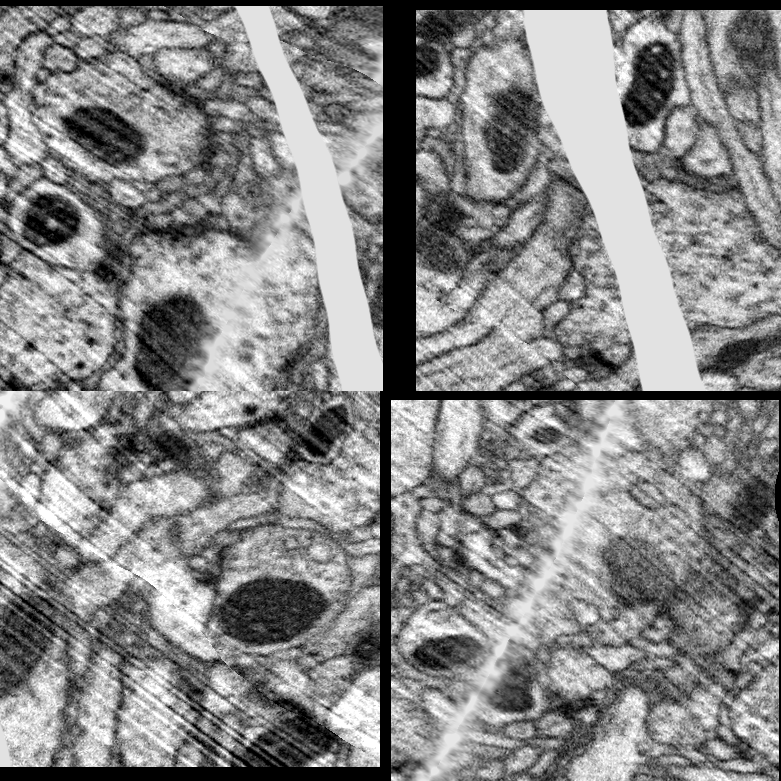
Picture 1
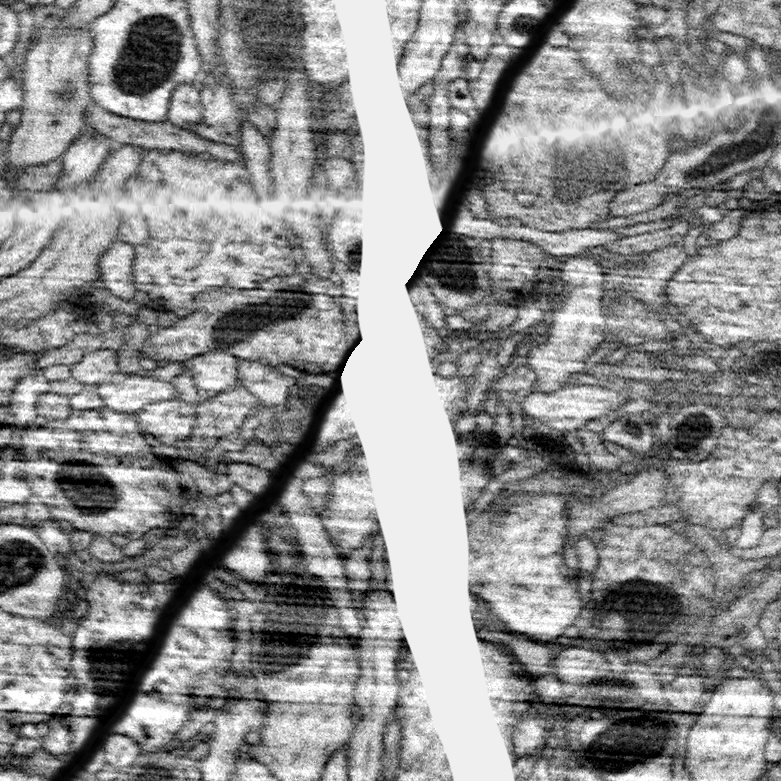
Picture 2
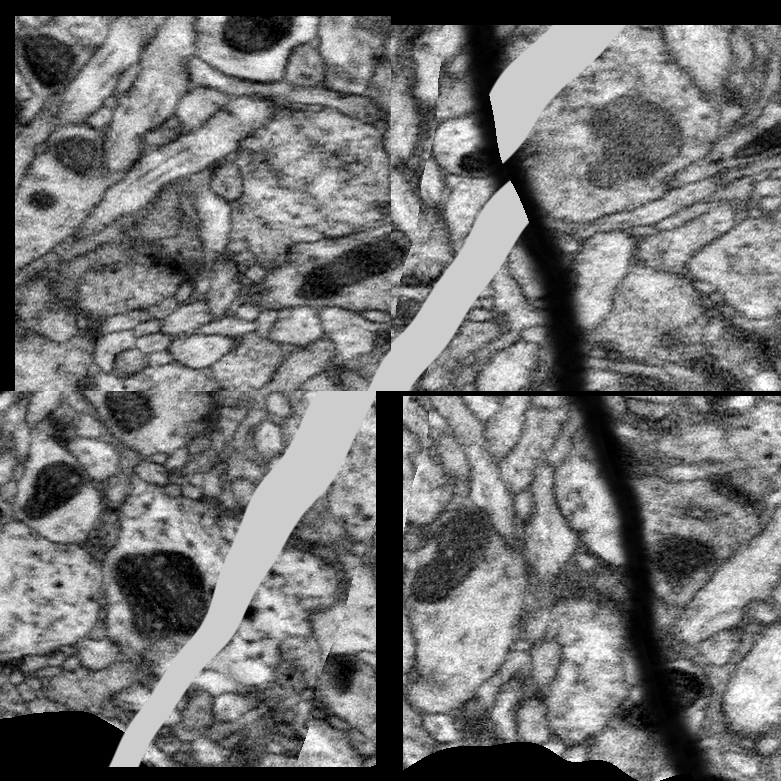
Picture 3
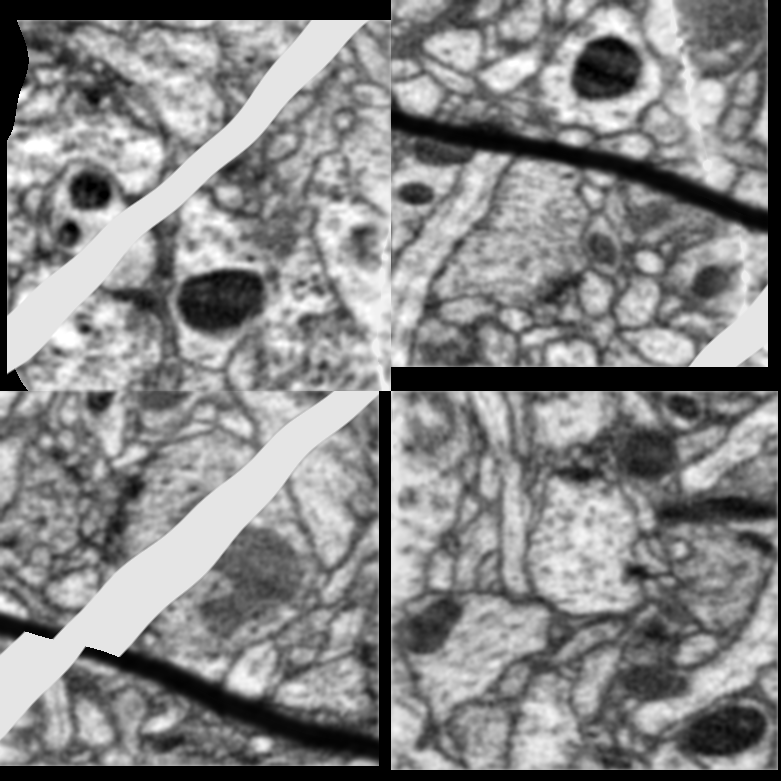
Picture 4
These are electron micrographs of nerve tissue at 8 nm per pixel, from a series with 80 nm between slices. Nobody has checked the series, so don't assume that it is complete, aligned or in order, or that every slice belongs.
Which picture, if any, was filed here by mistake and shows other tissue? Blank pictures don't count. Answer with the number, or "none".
none

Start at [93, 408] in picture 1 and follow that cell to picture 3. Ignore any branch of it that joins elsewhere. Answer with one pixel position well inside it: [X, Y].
[507, 374]

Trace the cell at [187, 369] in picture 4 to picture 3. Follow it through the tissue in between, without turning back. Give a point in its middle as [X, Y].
[95, 654]

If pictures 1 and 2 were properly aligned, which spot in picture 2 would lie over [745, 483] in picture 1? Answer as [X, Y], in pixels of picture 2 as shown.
[678, 80]

